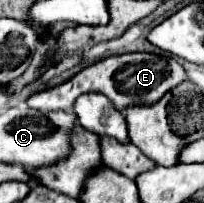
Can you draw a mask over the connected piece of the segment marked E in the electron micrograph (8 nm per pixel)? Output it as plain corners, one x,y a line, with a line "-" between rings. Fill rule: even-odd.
127,53
127,55
113,55
107,57
91,67
85,67
67,83
53,87
43,93
35,93
27,99
27,105
37,111
65,111
73,109
77,97
83,93
103,93
113,101
113,105
121,111
129,105
151,105
159,101
167,91
187,81
187,71
175,57
161,57
153,53

